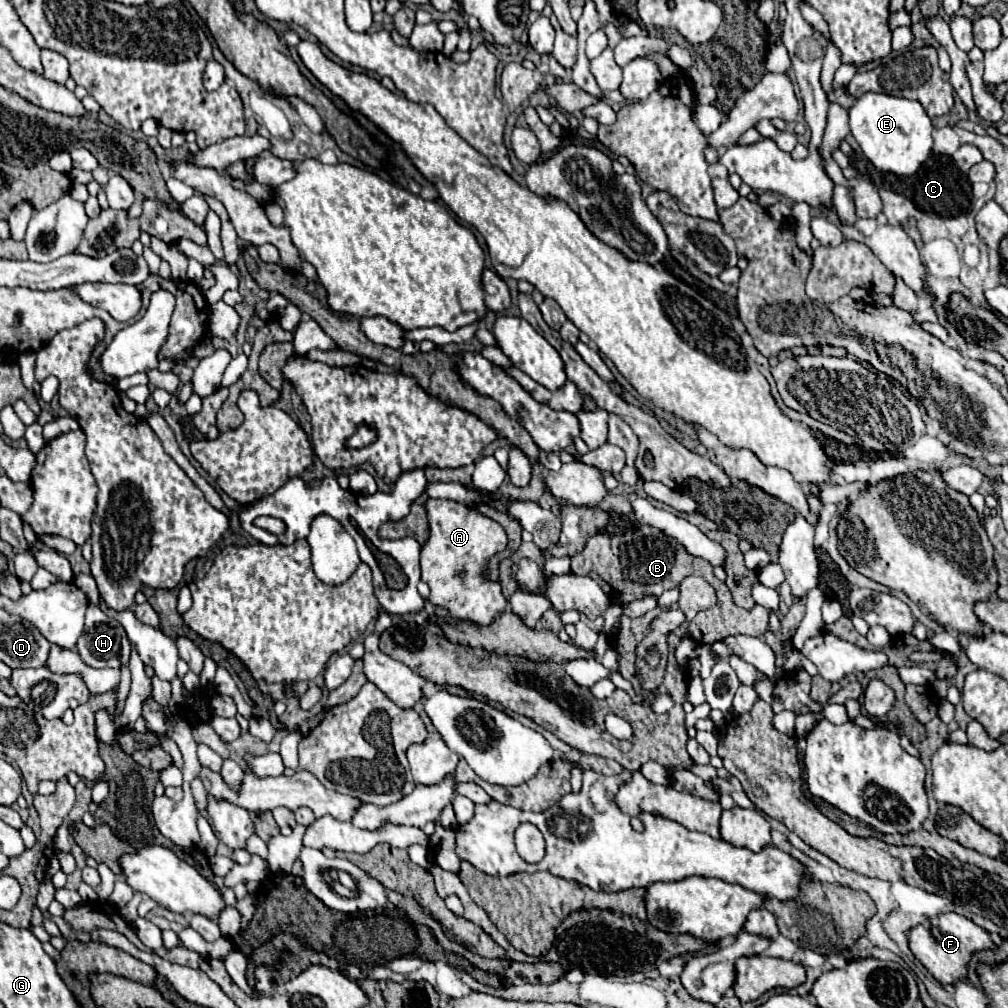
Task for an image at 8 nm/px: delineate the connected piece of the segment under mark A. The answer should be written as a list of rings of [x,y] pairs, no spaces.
[[[428,498],[424,504],[428,512],[430,538],[422,546],[422,580],[430,586],[430,602],[446,608],[456,620],[472,622],[476,626],[492,624],[506,608],[506,598],[500,584],[488,580],[488,562],[496,552],[502,552],[508,544],[504,528],[482,516],[474,508],[458,504],[454,500]]]

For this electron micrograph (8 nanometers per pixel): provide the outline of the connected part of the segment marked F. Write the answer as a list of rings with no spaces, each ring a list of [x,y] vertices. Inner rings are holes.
[[[942,914],[934,918],[934,930],[926,928],[924,924],[910,930],[910,948],[916,958],[928,968],[928,972],[942,982],[944,986],[958,984],[968,976],[968,962],[976,950],[996,950],[996,944],[988,936],[988,932],[976,926],[972,920],[960,914]]]

